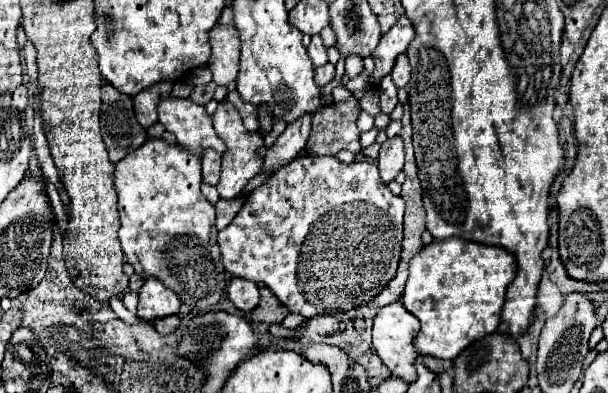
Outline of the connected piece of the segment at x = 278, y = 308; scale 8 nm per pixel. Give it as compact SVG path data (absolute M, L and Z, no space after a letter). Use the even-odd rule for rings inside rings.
M259 284L259 294L261 294L261 302L257 308L253 308L253 312L249 314L251 316L251 322L263 322L263 324L279 324L287 314L289 310L273 296L273 292Z

